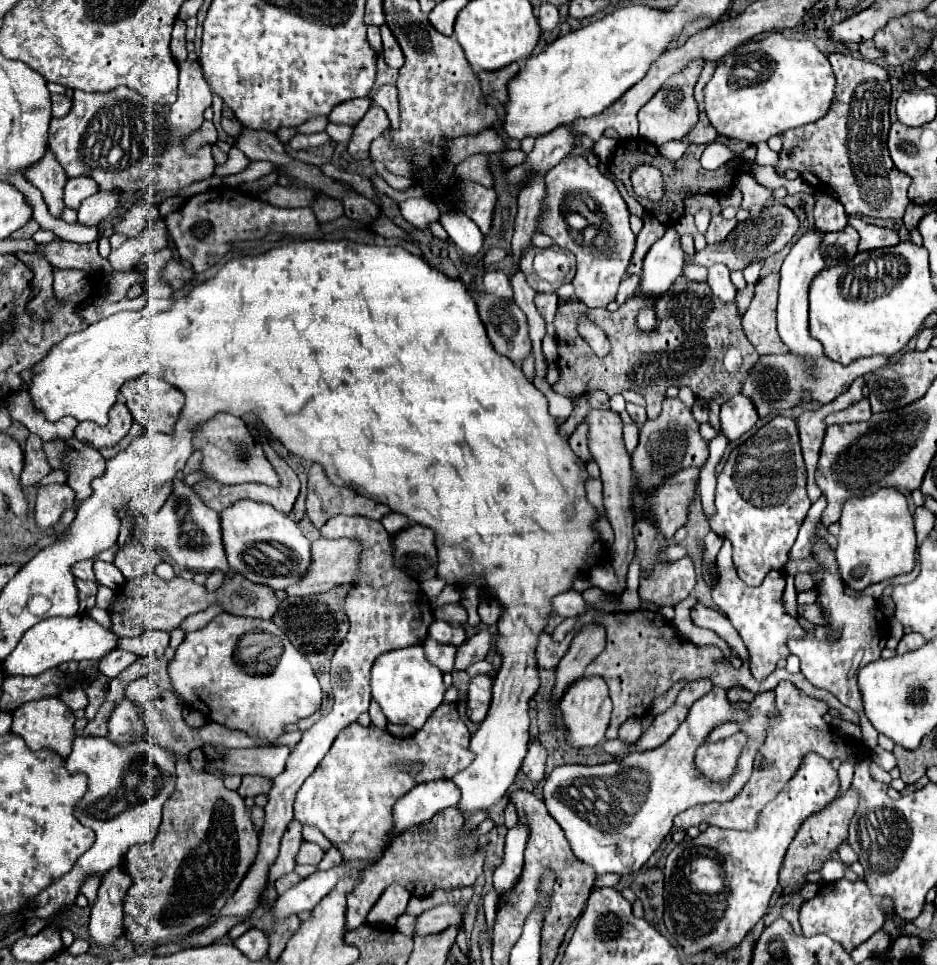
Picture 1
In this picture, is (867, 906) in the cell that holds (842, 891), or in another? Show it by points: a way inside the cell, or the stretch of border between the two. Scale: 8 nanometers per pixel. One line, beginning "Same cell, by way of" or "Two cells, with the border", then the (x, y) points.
Same cell, by way of (854, 910)

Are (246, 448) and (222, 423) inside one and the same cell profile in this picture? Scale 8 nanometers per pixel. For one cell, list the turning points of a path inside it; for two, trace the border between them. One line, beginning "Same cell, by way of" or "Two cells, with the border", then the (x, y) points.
Same cell, by way of (234, 435)

